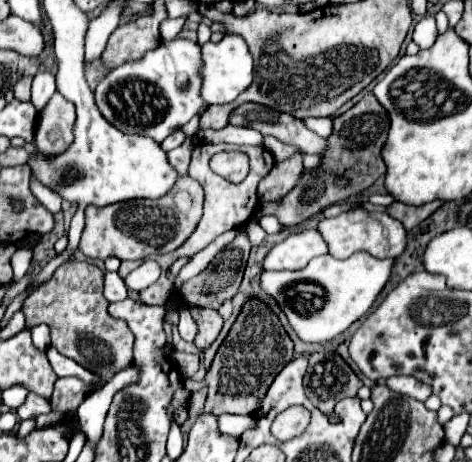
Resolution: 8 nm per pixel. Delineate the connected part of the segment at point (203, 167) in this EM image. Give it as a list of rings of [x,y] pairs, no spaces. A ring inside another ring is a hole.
[[[196,144],[194,152],[192,152],[192,162],[190,162],[190,176],[200,182],[200,186],[204,188],[204,194],[206,194],[202,220],[200,220],[200,224],[198,224],[196,232],[194,232],[178,250],[174,250],[174,252],[170,252],[170,254],[154,256],[154,260],[156,260],[156,262],[160,264],[160,268],[162,268],[162,276],[158,278],[156,284],[152,284],[152,286],[148,286],[146,290],[140,292],[142,302],[146,302],[146,304],[156,304],[156,306],[164,306],[164,302],[168,300],[168,296],[170,296],[170,292],[172,292],[172,284],[168,284],[168,278],[166,278],[168,268],[170,268],[178,258],[182,258],[182,256],[188,256],[188,258],[194,256],[196,252],[200,252],[202,248],[206,248],[210,242],[214,242],[214,240],[216,240],[220,234],[224,234],[226,230],[240,228],[240,226],[244,226],[244,224],[252,218],[254,208],[258,208],[258,192],[256,192],[258,182],[272,170],[272,166],[274,166],[274,156],[272,156],[264,146]],[[220,150],[242,150],[242,152],[248,154],[248,158],[250,158],[250,174],[248,174],[246,180],[242,180],[240,184],[230,184],[228,180],[220,178],[218,174],[214,174],[214,172],[210,170],[208,162],[210,162],[210,158],[212,158],[216,152],[220,152]]]

